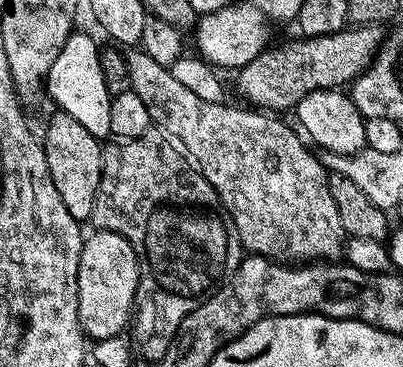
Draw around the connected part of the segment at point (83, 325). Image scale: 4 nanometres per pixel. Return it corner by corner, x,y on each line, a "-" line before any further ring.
93,229
90,235
82,234
77,245
75,271
75,325
82,340
89,343
105,343
126,330
133,309
133,293
137,289
137,257
133,246
114,231

